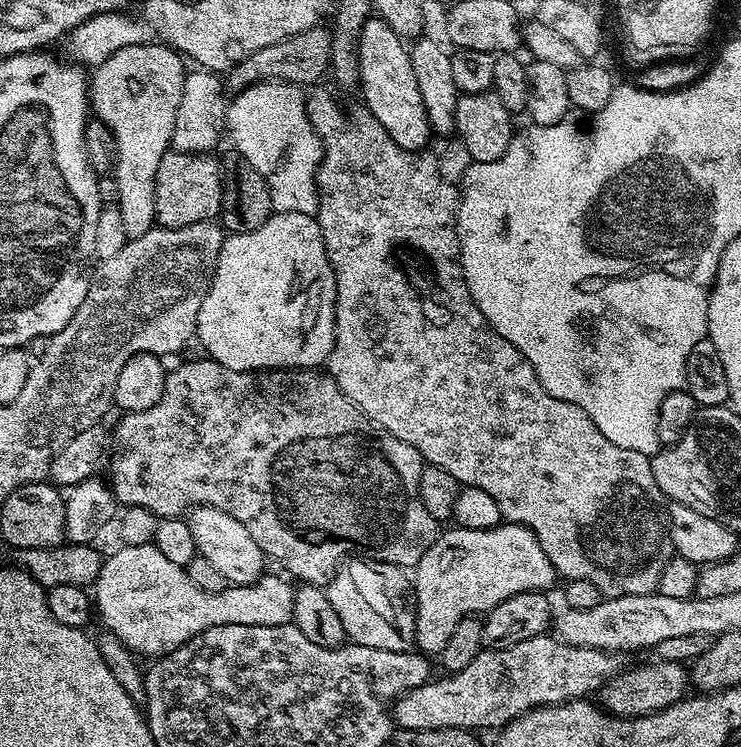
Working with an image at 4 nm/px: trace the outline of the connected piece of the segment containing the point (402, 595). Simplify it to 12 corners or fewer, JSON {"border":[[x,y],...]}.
{"border":[[348,558],[326,591],[351,643],[415,645],[405,569]]}

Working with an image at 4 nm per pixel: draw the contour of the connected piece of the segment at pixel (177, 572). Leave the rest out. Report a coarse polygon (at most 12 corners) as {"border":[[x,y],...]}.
{"border":[[153,543],[101,563],[94,608],[137,657],[210,626],[282,626],[283,575],[198,590]]}

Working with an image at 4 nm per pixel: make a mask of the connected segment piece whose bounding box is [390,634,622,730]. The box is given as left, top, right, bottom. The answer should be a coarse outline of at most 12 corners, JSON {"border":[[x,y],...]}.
{"border":[[552,634],[399,696],[397,729],[499,730],[599,693],[617,653]]}

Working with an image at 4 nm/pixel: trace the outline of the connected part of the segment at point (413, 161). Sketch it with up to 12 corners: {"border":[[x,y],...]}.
{"border":[[306,100],[336,279],[326,371],[532,529],[646,595],[650,457],[554,398],[460,266],[457,185]]}

